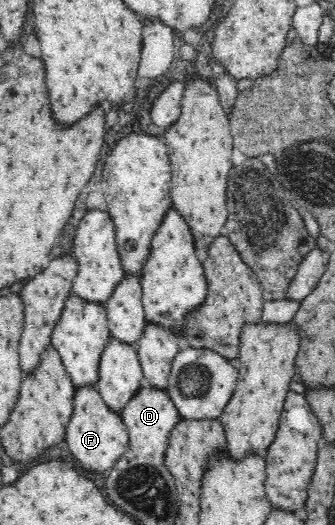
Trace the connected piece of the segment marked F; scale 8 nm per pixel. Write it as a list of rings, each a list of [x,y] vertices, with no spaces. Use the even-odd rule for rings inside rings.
[[[84,384],[76,388],[73,397],[73,413],[66,426],[64,440],[72,456],[86,469],[104,471],[124,455],[129,448],[129,432],[121,413],[112,410],[102,398],[94,384]]]

